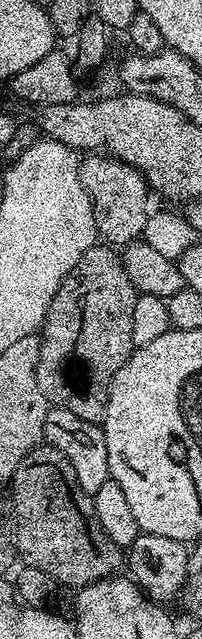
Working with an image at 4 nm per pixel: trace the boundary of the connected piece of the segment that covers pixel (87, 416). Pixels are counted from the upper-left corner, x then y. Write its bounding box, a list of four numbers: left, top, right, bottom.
[72,242,140,425]

